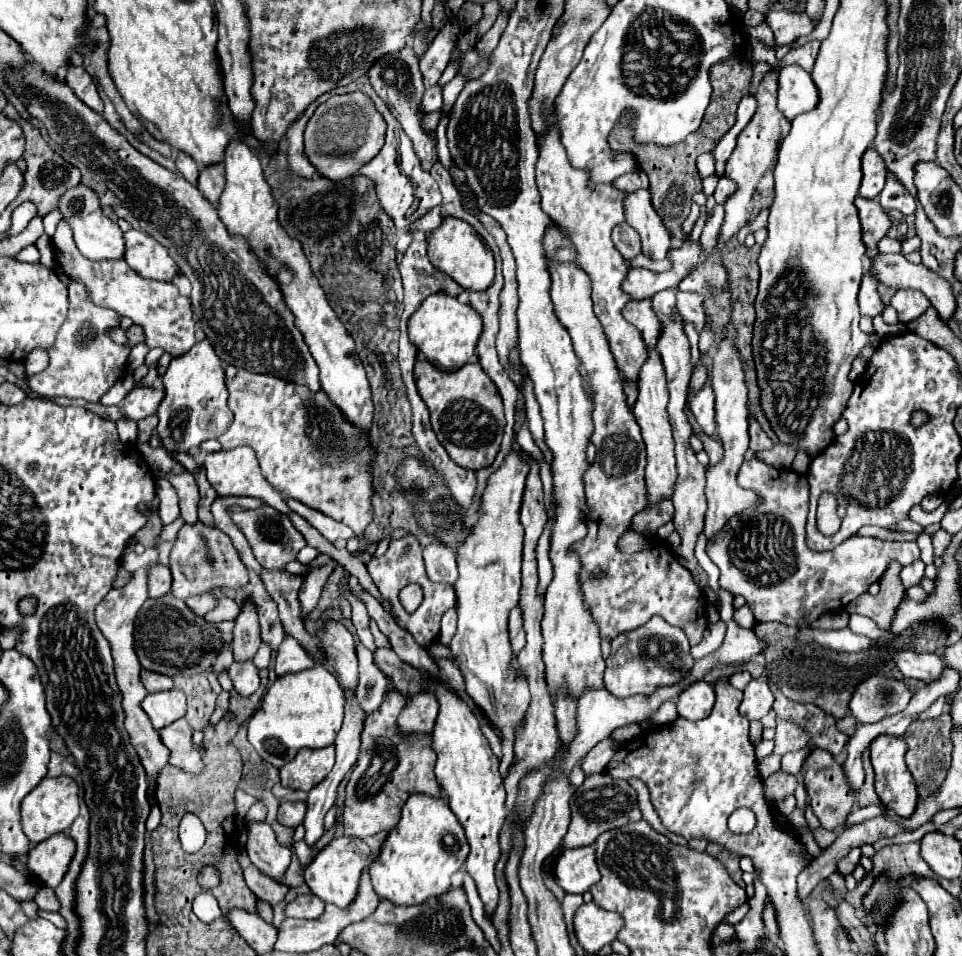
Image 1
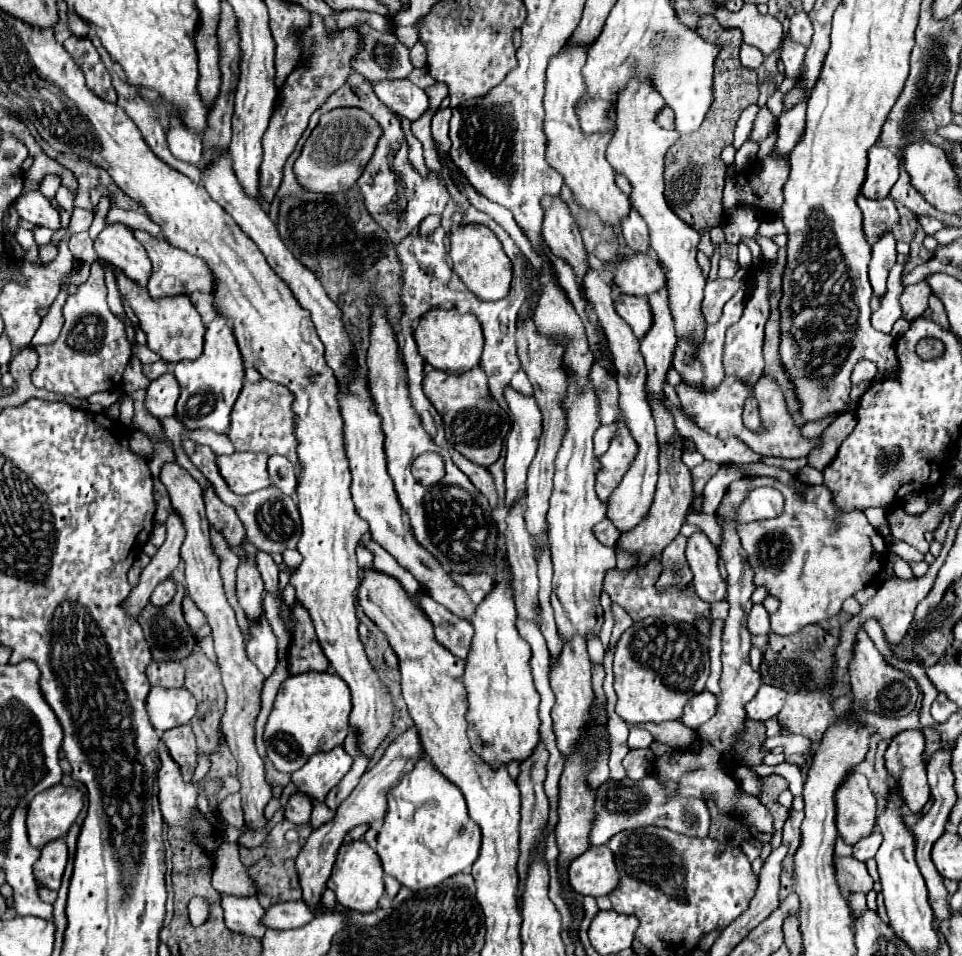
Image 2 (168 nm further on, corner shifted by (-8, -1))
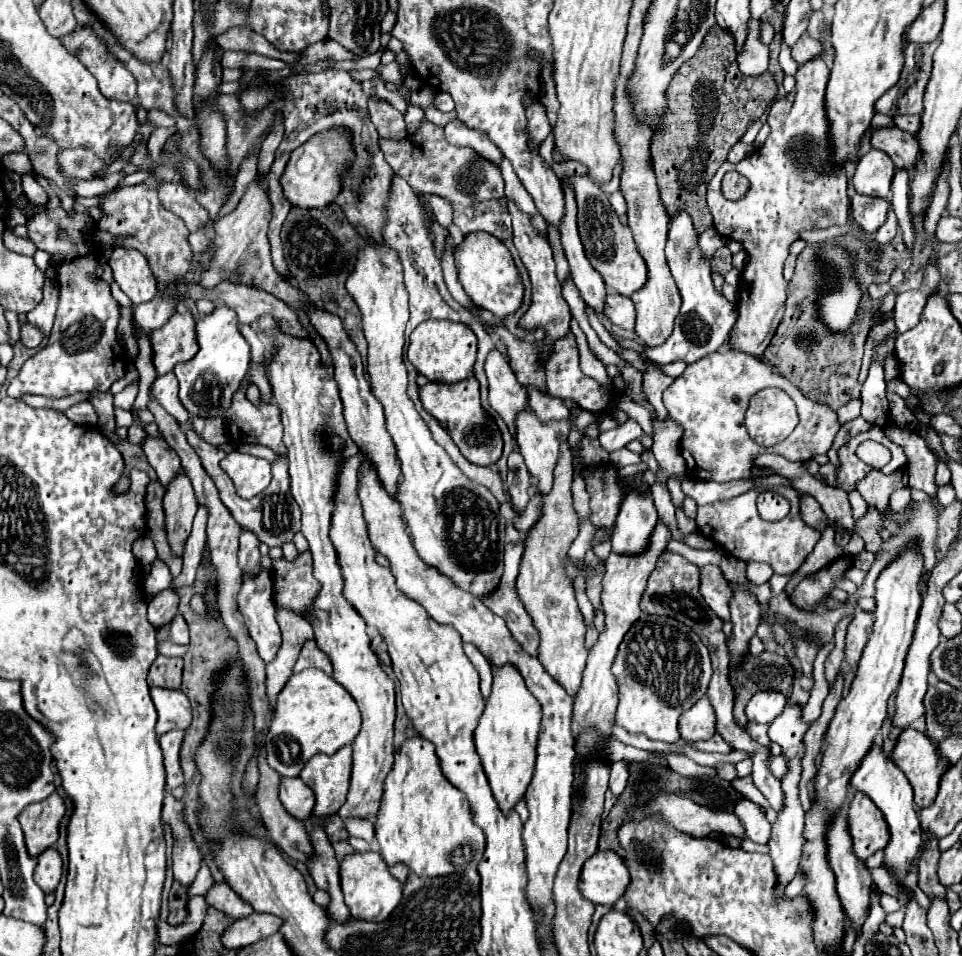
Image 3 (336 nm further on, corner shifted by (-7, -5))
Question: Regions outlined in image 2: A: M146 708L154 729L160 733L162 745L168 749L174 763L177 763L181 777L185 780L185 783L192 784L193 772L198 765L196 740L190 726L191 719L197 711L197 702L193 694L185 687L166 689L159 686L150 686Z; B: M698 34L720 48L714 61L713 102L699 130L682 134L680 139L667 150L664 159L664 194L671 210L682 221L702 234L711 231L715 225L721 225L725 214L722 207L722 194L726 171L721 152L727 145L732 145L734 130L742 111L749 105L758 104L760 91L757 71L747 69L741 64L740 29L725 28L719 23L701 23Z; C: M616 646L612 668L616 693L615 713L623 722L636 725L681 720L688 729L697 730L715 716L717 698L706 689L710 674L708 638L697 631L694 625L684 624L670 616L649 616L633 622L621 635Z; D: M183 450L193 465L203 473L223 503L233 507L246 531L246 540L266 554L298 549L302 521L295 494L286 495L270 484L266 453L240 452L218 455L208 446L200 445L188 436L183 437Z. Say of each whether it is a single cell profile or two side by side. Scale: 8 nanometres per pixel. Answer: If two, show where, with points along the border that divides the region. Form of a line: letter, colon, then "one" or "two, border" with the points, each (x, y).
A: two, border (189, 724), (179, 724), (160, 733)
B: one
C: two, border (705, 689), (695, 694), (683, 706), (681, 719)
D: two, border (216, 456), (215, 461), (219, 474), (236, 494), (243, 495), (265, 486), (270, 486)

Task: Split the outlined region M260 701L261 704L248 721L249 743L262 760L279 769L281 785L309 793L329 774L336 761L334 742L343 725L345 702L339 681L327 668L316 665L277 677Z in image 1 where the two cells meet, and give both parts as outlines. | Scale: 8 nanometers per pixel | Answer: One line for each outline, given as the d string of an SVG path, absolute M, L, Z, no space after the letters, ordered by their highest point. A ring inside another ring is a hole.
M320 665L277 677L260 701L261 704L248 721L249 743L262 760L278 769L281 769L287 762L293 761L299 750L304 748L321 749L334 745L335 737L343 725L345 702L343 689L341 689L336 676Z
M334 745L321 749L299 750L293 761L284 764L280 772L280 784L291 790L309 793L317 783L323 781L336 761Z

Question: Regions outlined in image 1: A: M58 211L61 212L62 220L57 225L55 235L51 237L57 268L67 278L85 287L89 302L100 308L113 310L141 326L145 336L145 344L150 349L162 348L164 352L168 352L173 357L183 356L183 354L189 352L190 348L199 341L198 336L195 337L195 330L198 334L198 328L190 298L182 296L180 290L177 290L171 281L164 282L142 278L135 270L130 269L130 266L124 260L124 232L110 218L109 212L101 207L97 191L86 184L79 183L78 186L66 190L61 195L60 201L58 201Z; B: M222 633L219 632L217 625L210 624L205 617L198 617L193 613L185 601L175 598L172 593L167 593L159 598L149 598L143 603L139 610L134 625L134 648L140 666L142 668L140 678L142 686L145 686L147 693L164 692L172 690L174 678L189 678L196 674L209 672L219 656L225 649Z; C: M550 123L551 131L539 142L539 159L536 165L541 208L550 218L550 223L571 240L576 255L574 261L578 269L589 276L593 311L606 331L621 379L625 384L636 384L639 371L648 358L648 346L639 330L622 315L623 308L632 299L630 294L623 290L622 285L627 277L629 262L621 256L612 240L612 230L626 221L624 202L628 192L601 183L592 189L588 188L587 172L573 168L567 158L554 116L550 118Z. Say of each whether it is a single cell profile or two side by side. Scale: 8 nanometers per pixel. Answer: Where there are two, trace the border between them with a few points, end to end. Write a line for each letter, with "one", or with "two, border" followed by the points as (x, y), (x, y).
A: two, border (62, 218), (72, 234), (77, 249), (85, 257), (90, 260), (123, 259)
B: two, border (142, 669), (163, 673), (173, 678)
C: one

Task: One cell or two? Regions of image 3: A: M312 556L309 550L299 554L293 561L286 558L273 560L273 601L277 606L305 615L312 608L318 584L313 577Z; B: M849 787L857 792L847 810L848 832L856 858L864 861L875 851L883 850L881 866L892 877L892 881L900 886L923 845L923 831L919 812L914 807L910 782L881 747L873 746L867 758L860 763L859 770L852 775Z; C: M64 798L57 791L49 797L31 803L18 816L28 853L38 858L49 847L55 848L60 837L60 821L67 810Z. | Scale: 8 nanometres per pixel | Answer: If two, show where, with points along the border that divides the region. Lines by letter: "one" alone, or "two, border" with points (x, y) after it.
A: one
B: two, border (857, 792), (863, 792), (883, 816), (888, 830), (888, 840), (883, 849)
C: one

